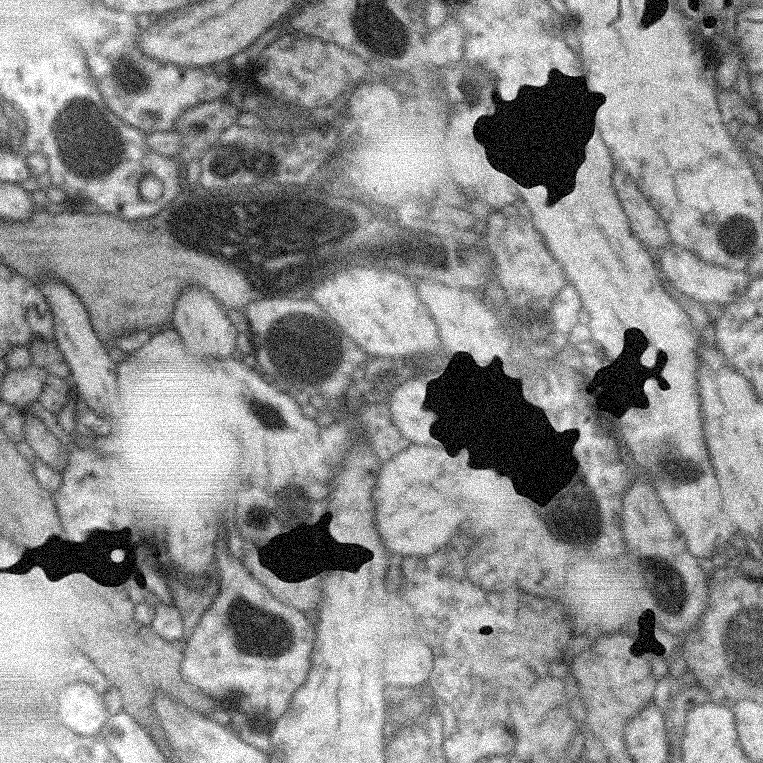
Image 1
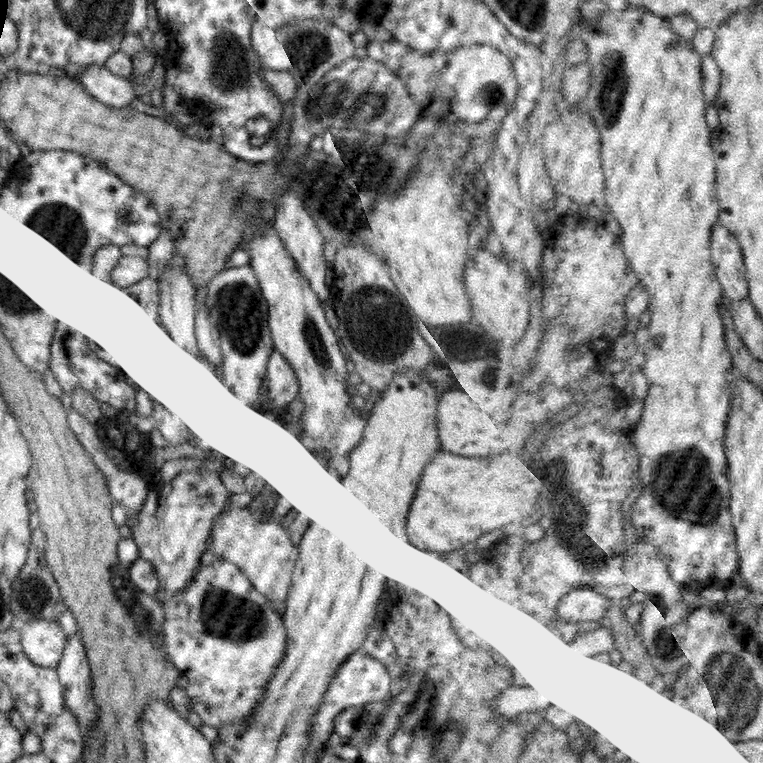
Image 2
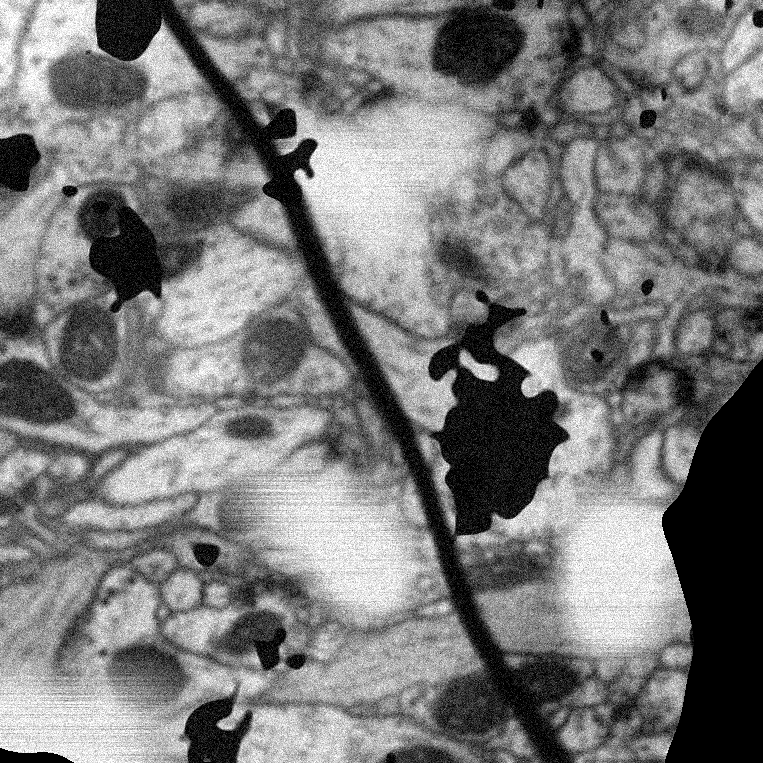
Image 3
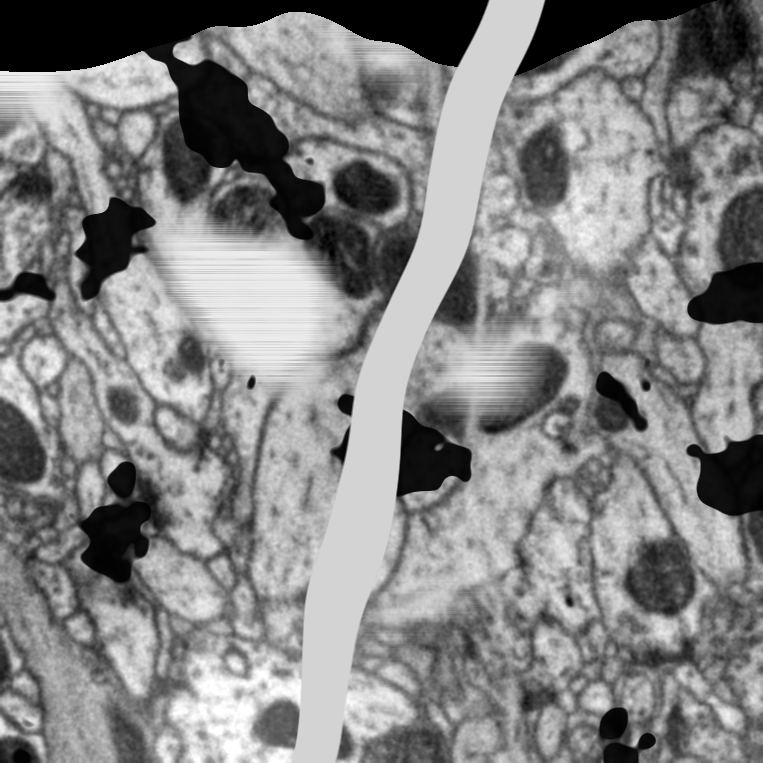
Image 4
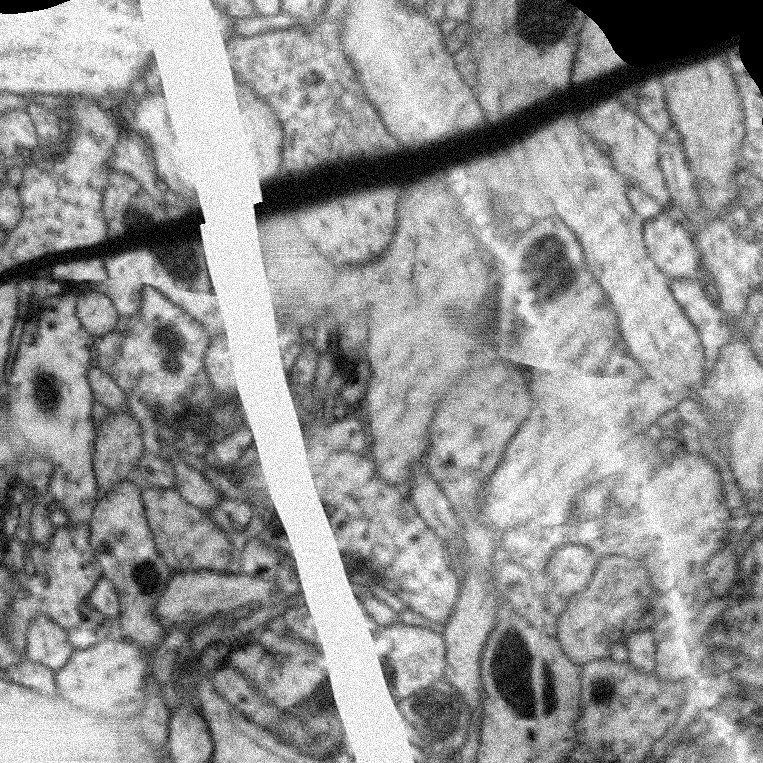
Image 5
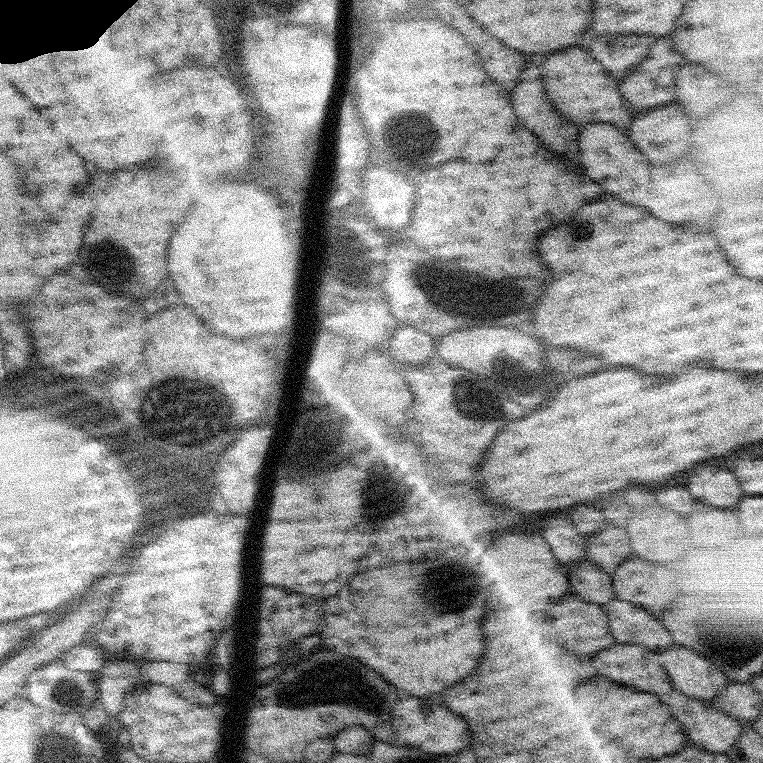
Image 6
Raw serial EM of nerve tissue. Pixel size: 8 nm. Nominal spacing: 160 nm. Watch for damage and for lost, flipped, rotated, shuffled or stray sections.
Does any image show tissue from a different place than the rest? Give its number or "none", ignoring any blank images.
6

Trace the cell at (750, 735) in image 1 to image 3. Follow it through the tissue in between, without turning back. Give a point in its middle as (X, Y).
(760, 75)

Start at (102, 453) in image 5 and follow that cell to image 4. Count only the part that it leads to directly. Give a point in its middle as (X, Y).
(80, 432)

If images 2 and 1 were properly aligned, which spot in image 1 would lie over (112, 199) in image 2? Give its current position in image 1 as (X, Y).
(12, 306)

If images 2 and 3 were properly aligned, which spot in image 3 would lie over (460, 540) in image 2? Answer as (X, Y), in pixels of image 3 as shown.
(440, 282)

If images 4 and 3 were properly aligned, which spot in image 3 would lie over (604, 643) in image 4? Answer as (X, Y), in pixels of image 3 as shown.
(524, 127)

